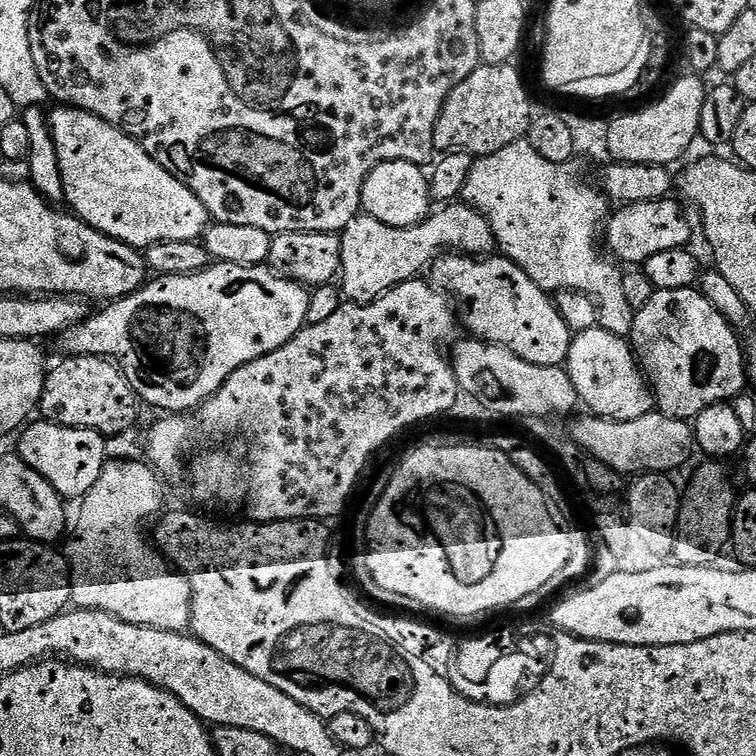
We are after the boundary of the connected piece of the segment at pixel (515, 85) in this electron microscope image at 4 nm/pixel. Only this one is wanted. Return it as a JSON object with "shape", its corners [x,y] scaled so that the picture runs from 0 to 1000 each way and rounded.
{"shape":[[[677,82],[636,83],[627,98],[616,103],[616,108],[606,108],[590,132],[590,140],[585,140],[579,167],[574,169],[574,193],[578,198],[587,204],[615,201],[626,209],[634,209],[656,204],[675,189],[697,181],[706,147],[698,116],[683,87]]]}

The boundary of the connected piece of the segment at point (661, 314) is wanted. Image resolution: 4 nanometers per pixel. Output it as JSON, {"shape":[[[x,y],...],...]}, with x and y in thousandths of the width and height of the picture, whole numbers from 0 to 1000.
{"shape":[[[919,380],[874,381],[840,413],[833,454],[843,478],[862,515],[866,538],[877,550],[914,557],[934,537],[972,530],[991,507],[987,466],[979,462],[975,435]]]}

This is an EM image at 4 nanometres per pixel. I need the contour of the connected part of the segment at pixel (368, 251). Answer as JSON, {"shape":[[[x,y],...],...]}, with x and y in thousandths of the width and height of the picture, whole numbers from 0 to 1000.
{"shape":[[[598,267],[589,271],[582,280],[570,282],[561,294],[546,300],[513,299],[493,286],[478,283],[451,308],[452,320],[452,354],[450,376],[454,390],[464,399],[472,402],[489,402],[516,382],[534,376],[540,370],[554,366],[586,333],[604,333],[610,337],[622,337],[638,341],[649,337],[657,327],[656,313],[647,292],[631,276],[615,267]]]}

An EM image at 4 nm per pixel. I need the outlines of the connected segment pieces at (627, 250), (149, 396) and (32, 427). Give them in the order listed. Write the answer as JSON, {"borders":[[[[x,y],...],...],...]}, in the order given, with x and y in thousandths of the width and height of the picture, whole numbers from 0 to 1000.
{"borders":[[[[880,262],[816,274],[802,296],[802,328],[804,323],[811,335],[804,333],[821,351],[849,352],[876,331],[910,328],[915,317],[915,296],[892,266],[893,263]]],[[[286,347],[250,365],[212,365],[197,369],[181,386],[173,386],[171,392],[163,392],[159,397],[139,401],[134,406],[138,407],[134,413],[127,414],[126,411],[123,415],[118,415],[107,429],[83,439],[77,454],[86,460],[90,471],[135,471],[152,479],[159,485],[159,493],[172,505],[172,511],[192,536],[202,534],[204,538],[213,540],[213,546],[217,548],[249,548],[263,541],[271,529],[276,529],[295,511],[299,500],[304,500],[304,495],[310,495],[310,489],[315,489],[320,483],[336,479],[341,474],[368,463],[378,452],[384,452],[384,447],[389,447],[389,442],[394,442],[398,434],[407,427],[409,398],[409,382],[403,381],[401,376],[390,376],[388,370],[381,370],[376,365],[366,365],[353,352],[328,353]]],[[[67,558],[52,560],[38,560],[30,567],[25,578],[28,579],[26,594],[24,594],[26,607],[33,608],[45,622],[50,622],[50,627],[56,627],[56,632],[61,632],[61,638],[71,643],[79,657],[110,659],[119,648],[119,643],[130,638],[130,627],[135,627],[138,615],[144,607],[146,599],[138,589],[142,587],[139,578],[112,566],[94,566]]]]}

